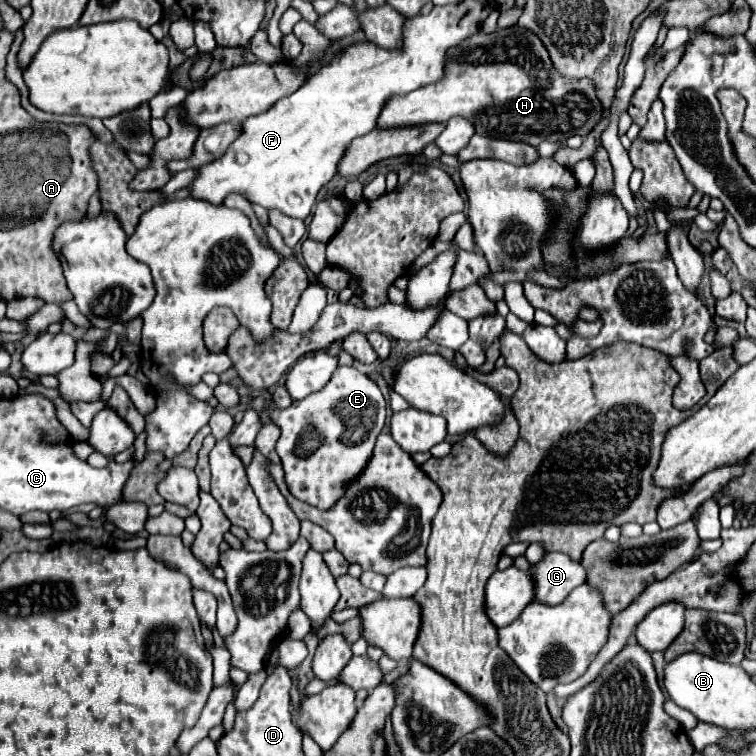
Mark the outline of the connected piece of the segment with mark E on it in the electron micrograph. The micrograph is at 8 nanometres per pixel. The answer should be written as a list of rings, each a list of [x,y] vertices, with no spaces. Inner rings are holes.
[[[338,367],[324,389],[306,399],[292,401],[292,405],[286,409],[278,409],[274,401],[270,401],[266,409],[270,413],[272,423],[278,425],[280,429],[276,453],[282,461],[288,491],[296,499],[326,511],[336,505],[336,501],[348,491],[350,483],[366,469],[368,459],[372,457],[372,451],[374,451],[376,437],[380,435],[384,427],[384,417],[386,417],[386,401],[378,385],[354,367]]]

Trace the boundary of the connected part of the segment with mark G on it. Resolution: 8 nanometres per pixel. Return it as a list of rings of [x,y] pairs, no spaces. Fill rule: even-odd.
[[[548,553],[540,563],[532,565],[534,573],[534,587],[536,587],[536,599],[546,601],[548,605],[562,603],[578,585],[586,583],[586,569],[580,561],[574,561],[566,553]]]

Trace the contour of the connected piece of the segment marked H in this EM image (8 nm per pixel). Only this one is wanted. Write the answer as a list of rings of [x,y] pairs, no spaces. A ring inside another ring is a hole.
[[[520,25],[498,29],[490,35],[478,33],[476,37],[470,37],[470,41],[464,41],[462,45],[450,49],[446,61],[446,73],[448,75],[434,85],[390,99],[386,103],[386,109],[382,109],[382,117],[378,117],[378,127],[386,129],[390,125],[444,123],[454,115],[462,115],[474,125],[478,135],[538,145],[540,139],[560,141],[560,135],[586,137],[602,117],[602,105],[596,99],[594,85],[590,85],[590,81],[586,79],[578,81],[578,79],[560,77],[558,71],[552,67],[548,51],[538,39],[538,35],[534,35],[530,29],[524,29]]]

